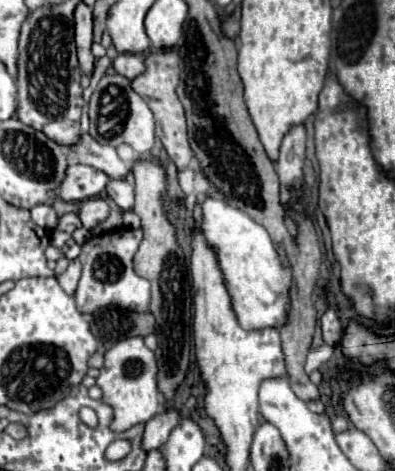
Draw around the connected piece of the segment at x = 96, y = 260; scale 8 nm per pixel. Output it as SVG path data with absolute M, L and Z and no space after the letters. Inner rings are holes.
M115 230L99 236L91 236L83 246L79 260L83 264L83 274L79 286L75 290L77 310L81 314L91 314L103 306L119 306L131 312L147 312L149 310L149 282L135 274L133 256L141 244L141 230Z

